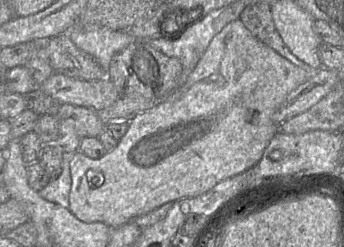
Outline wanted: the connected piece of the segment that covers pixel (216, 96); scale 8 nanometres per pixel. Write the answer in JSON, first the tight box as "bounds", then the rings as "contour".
{"bounds":[69,18,310,229],"contour":[[[240,18],[230,22],[213,38],[197,66],[187,77],[186,81],[162,99],[155,107],[136,115],[130,121],[128,131],[119,140],[118,145],[113,150],[106,152],[103,157],[98,159],[89,158],[80,150],[75,152],[70,162],[72,183],[69,193],[69,210],[83,222],[102,222],[111,229],[115,229],[166,203],[202,195],[221,181],[243,173],[255,166],[261,160],[268,143],[278,132],[279,125],[274,123],[272,115],[277,111],[290,92],[307,82],[309,79],[310,74],[306,70],[292,64],[275,50],[253,36],[244,26]]]}

